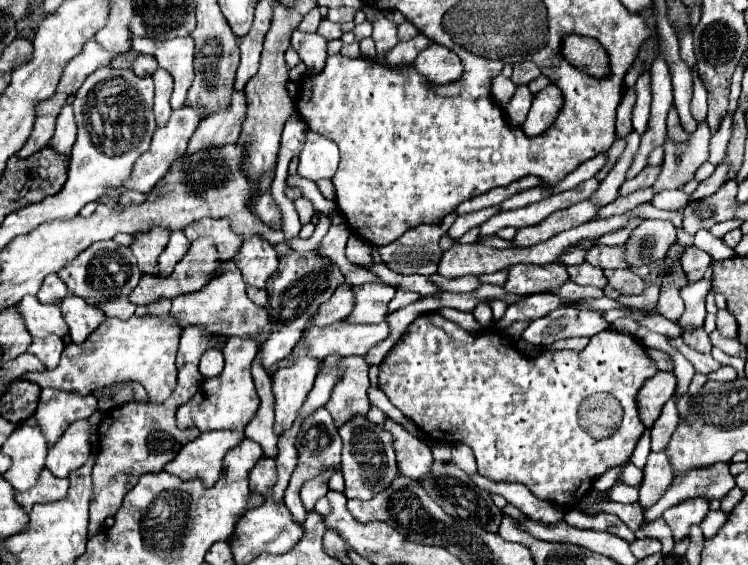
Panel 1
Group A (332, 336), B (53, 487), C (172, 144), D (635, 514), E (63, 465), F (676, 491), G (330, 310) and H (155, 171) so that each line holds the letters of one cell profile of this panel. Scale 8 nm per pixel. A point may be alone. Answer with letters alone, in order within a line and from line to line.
A
B
C H
D
E
F
G

